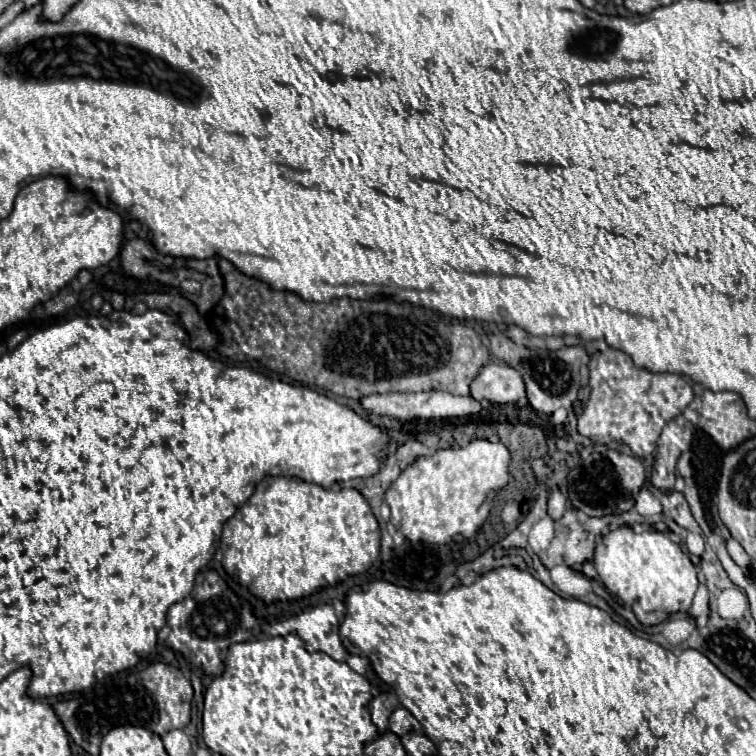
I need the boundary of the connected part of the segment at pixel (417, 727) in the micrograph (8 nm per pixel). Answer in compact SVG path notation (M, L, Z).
M397 708L391 718L389 718L389 730L397 736L405 736L409 732L423 732L421 724L415 720L415 716L405 710L405 708Z

